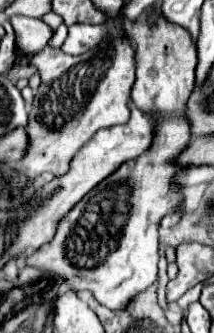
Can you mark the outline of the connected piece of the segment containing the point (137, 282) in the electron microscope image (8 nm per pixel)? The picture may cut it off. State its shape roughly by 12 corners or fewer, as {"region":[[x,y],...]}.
{"region":[[124,19],[132,103],[154,143],[58,223],[26,265],[126,309],[158,279],[158,223],[174,161],[196,41]]}

